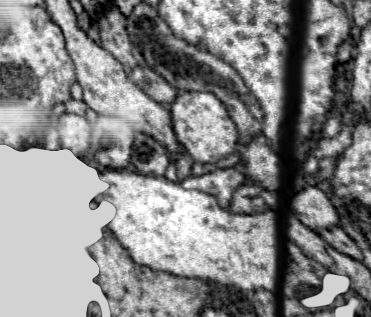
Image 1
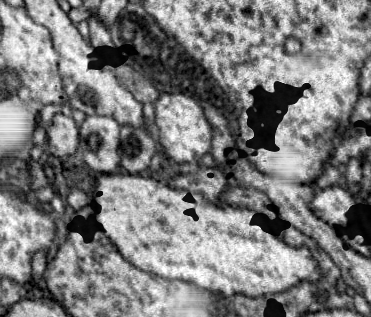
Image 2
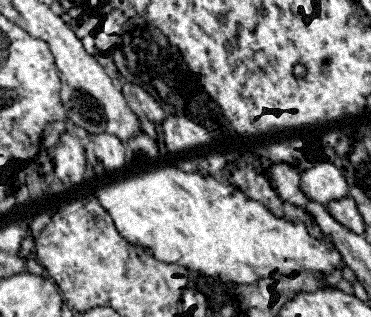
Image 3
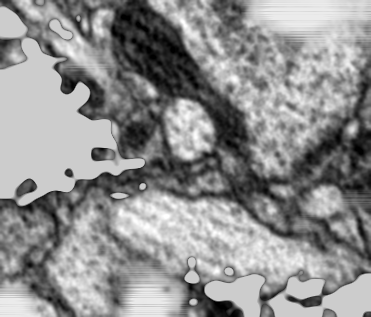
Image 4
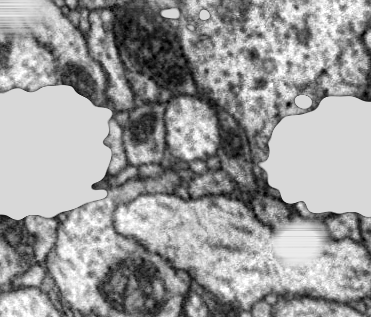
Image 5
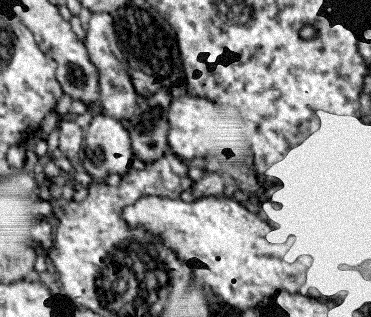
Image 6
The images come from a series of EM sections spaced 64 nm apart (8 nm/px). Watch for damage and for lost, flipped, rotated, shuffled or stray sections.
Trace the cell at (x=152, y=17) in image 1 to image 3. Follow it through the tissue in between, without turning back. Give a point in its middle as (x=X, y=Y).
(x=142, y=56)

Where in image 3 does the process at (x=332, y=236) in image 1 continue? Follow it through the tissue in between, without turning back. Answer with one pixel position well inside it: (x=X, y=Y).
(x=345, y=210)

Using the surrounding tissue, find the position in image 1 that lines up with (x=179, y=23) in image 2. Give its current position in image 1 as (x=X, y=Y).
(x=199, y=24)

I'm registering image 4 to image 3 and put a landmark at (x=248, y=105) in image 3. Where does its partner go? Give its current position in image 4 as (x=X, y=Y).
(x=242, y=77)

